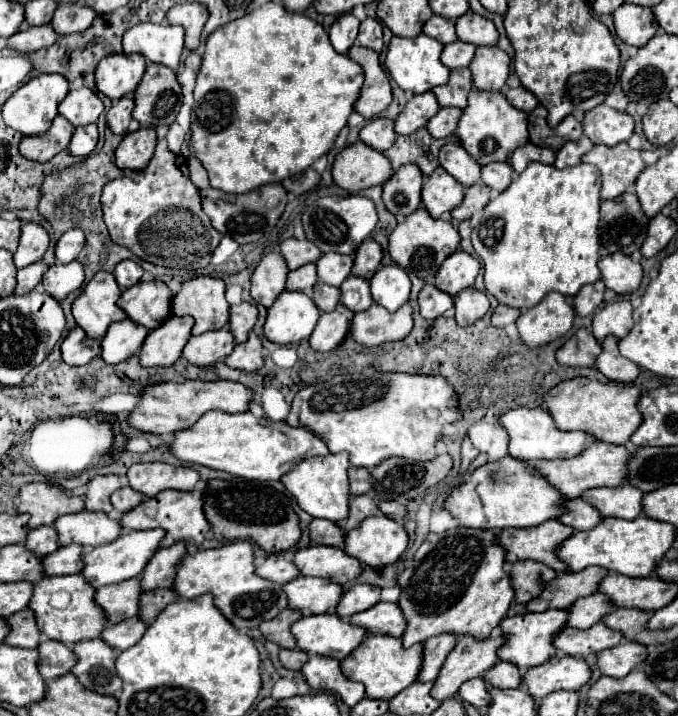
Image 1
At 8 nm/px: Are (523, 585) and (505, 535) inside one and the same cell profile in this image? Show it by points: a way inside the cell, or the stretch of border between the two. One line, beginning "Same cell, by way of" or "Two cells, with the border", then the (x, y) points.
Two cells, with the border (514, 563), (523, 560), (539, 561), (540, 563), (545, 563), (548, 567), (554, 569), (554, 571), (556, 571), (557, 574)

